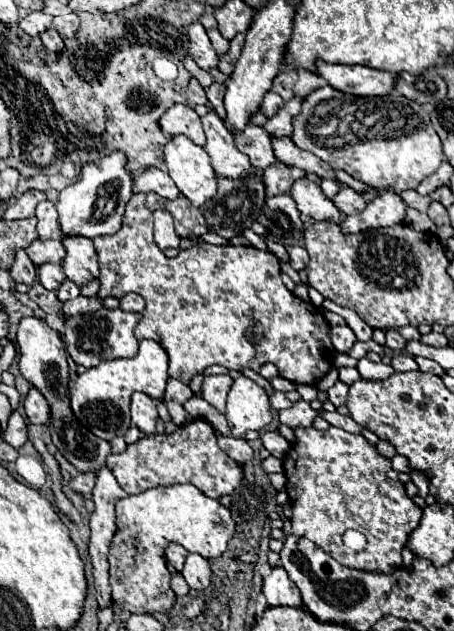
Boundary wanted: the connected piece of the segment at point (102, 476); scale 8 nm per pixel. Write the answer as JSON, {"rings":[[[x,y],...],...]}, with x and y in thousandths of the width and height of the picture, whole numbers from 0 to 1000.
{"rings":[[[231,739],[214,748],[214,764],[205,773],[205,796],[209,796],[209,811],[200,815],[200,859],[196,859],[196,881],[205,891],[205,913],[209,913],[209,945],[214,945],[214,960],[218,967],[244,960],[244,929],[240,929],[240,894],[236,894],[236,878],[240,878],[240,859],[253,846],[253,796],[262,789],[275,789],[280,783],[271,780],[271,773],[258,767],[253,754],[244,751],[244,745]]]}

